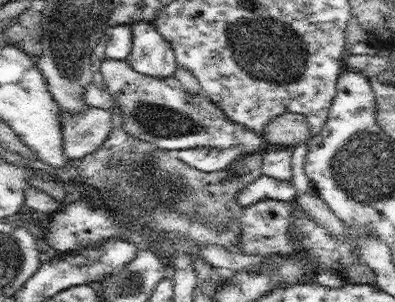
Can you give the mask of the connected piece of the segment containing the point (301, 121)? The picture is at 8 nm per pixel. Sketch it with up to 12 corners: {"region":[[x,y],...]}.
{"region":[[273,118],[260,136],[265,147],[294,147],[312,138],[307,118]]}

